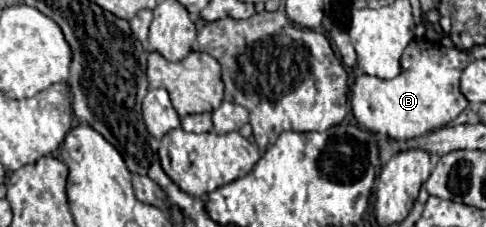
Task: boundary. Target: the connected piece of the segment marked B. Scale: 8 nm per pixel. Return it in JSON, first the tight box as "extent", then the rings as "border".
{"extent":[350,39,470,141],"border":[[[412,39],[400,57],[402,71],[394,79],[376,79],[372,75],[358,75],[352,87],[350,109],[354,119],[366,129],[388,135],[396,141],[414,139],[442,125],[454,121],[462,109],[468,107],[460,91],[460,73],[470,63],[464,51],[448,49],[440,43],[428,43],[428,39]]]}

